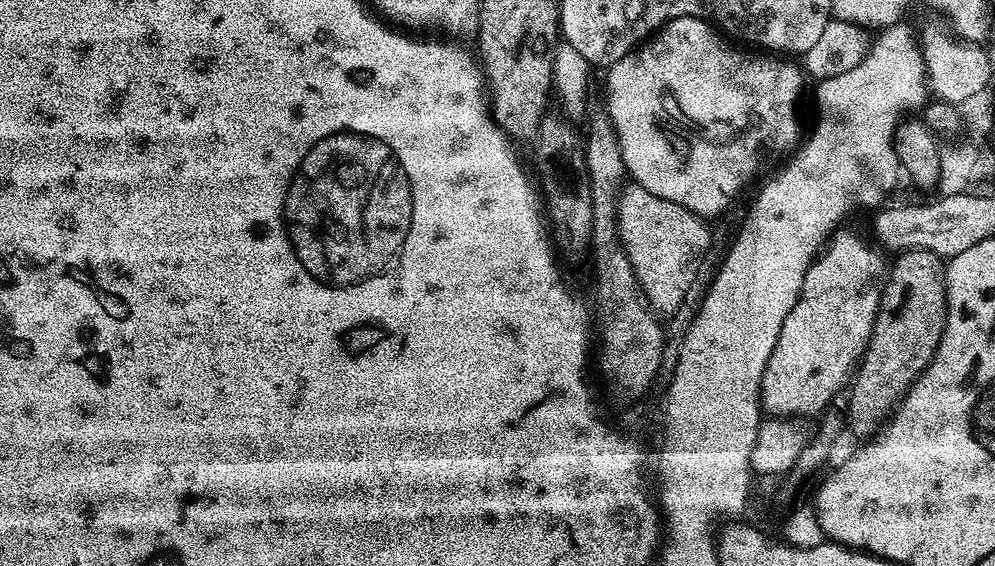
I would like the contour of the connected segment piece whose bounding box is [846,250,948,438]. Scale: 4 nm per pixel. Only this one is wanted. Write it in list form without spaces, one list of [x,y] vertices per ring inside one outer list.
[[[905,250],[895,259],[896,266],[887,273],[880,295],[870,342],[846,392],[846,428],[856,438],[875,437],[884,428],[912,384],[930,366],[948,317],[948,295],[944,289],[941,257],[933,252]]]

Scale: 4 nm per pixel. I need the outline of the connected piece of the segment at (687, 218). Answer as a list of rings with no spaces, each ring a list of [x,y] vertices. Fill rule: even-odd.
[[[632,182],[620,194],[617,222],[625,254],[652,308],[660,314],[678,310],[710,245],[709,221],[678,206],[678,202],[658,198],[641,184]]]

